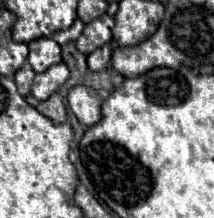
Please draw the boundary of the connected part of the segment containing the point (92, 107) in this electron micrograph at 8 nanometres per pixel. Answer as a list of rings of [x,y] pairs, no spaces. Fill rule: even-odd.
[[[74,86],[68,94],[68,106],[84,126],[94,126],[100,120],[100,96],[90,86]]]

